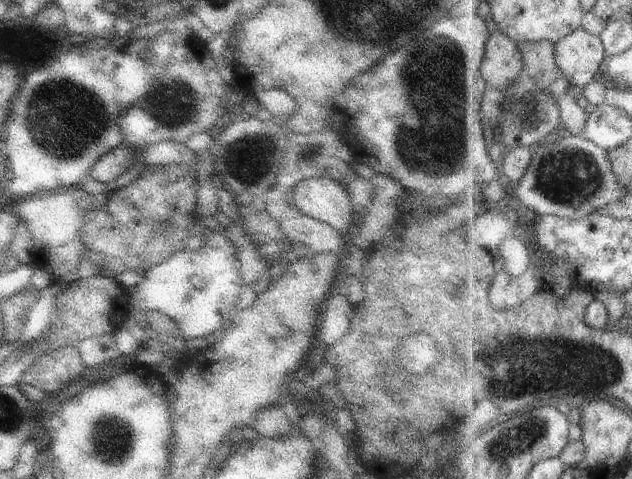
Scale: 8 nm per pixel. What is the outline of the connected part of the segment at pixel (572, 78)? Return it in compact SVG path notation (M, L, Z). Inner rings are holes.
M579 27L556 43L556 62L572 85L586 87L599 79L608 55L600 35Z

